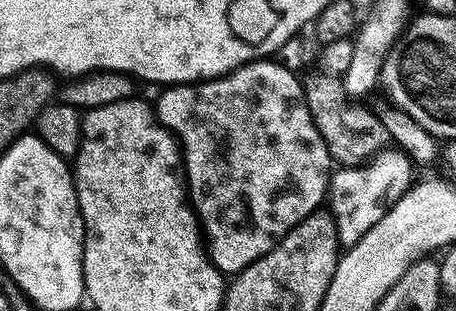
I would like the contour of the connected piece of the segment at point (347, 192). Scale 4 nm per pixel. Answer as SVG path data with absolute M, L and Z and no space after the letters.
M386 147L364 164L351 168L339 167L332 172L329 178L329 212L335 219L340 246L356 245L361 235L365 235L365 231L369 231L369 227L373 227L377 219L381 219L381 215L385 215L385 211L389 211L389 207L397 203L397 199L401 199L401 195L405 195L405 191L413 184L411 169L413 170L413 162L408 154L398 147Z

